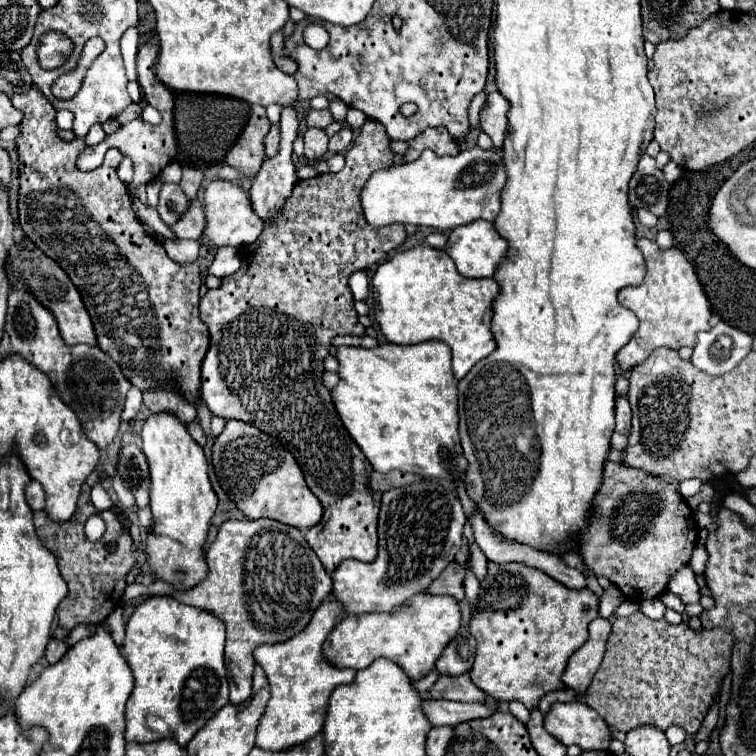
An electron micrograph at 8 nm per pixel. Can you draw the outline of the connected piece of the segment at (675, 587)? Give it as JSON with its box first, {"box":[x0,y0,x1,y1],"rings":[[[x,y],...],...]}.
{"box":[667,566,701,604],"rings":[[[681,566],[669,580],[667,590],[673,592],[675,596],[681,598],[683,604],[695,604],[699,602],[701,594],[699,594],[699,586],[695,582],[695,574],[691,570],[691,566]]]}

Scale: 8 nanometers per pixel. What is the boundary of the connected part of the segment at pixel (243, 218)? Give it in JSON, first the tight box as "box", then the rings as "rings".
{"box":[201,180,263,248],"rings":[[[213,180],[205,188],[205,230],[201,236],[201,244],[211,248],[221,248],[221,246],[245,246],[257,240],[257,236],[263,230],[261,218],[253,212],[249,204],[249,194],[241,190],[241,186],[225,180]]]}

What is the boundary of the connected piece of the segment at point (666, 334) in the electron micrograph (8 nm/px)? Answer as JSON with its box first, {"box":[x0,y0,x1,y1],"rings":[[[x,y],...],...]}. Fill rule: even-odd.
{"box":[617,238,711,372],"rings":[[[641,238],[637,240],[637,248],[643,252],[647,262],[647,276],[641,286],[635,288],[623,288],[619,292],[619,302],[629,308],[641,322],[639,330],[633,334],[629,344],[621,348],[617,354],[617,364],[623,372],[643,364],[649,354],[657,348],[671,348],[679,350],[683,346],[695,346],[697,344],[697,332],[709,330],[709,318],[711,318],[711,306],[707,302],[707,296],[697,280],[697,274],[689,260],[681,254],[677,248],[659,250],[655,242]]]}

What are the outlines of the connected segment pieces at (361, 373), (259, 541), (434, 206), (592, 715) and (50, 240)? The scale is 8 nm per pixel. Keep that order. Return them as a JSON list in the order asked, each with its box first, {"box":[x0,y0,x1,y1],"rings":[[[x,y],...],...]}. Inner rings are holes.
[{"box":[331,342,467,480],"rings":[[[419,342],[413,346],[399,346],[399,344],[379,344],[371,350],[367,348],[351,348],[351,346],[341,346],[337,348],[337,374],[339,374],[339,384],[331,390],[333,394],[333,404],[337,408],[337,414],[343,422],[343,426],[347,428],[349,436],[355,440],[355,444],[361,448],[361,452],[365,454],[365,458],[369,460],[369,464],[373,466],[375,472],[391,472],[391,470],[401,470],[401,472],[411,472],[423,478],[437,478],[437,480],[465,480],[465,468],[467,468],[467,460],[461,454],[461,444],[459,444],[459,436],[457,436],[457,382],[455,376],[451,372],[451,350],[447,344],[443,342]]]},{"box":[165,518,333,704],"rings":[[[269,518],[223,522],[213,546],[207,550],[207,564],[209,564],[209,576],[201,584],[197,584],[197,588],[189,592],[174,592],[165,595],[172,596],[183,604],[207,610],[215,614],[217,618],[225,620],[225,626],[227,626],[225,652],[237,652],[237,656],[225,656],[225,664],[231,676],[229,702],[241,704],[251,696],[253,650],[261,644],[285,642],[293,638],[297,632],[301,632],[309,624],[315,610],[331,594],[333,582],[331,582],[331,576],[325,572],[323,564],[319,562],[317,554],[309,548],[303,532],[293,526],[285,526],[275,520],[269,520]],[[285,578],[287,578],[287,590],[279,590],[277,580],[285,580]]]},{"box":[361,146,505,230],"rings":[[[475,146],[453,158],[439,158],[435,152],[425,150],[415,162],[373,172],[361,188],[361,206],[365,220],[373,228],[399,222],[435,230],[453,230],[475,220],[493,222],[499,214],[503,186],[505,164],[497,150],[481,150]]]},{"box":[545,700,611,750],"rings":[[[575,700],[567,704],[553,704],[545,714],[545,728],[565,746],[577,744],[581,750],[609,750],[611,728],[585,702]]]},{"box":[11,86,209,404],"rings":[[[35,86],[29,88],[29,92],[13,96],[11,104],[23,112],[19,124],[21,132],[15,144],[19,158],[19,224],[25,236],[67,272],[91,316],[97,346],[117,360],[133,386],[141,392],[173,386],[187,402],[197,404],[201,394],[201,364],[209,350],[209,330],[199,318],[199,290],[203,282],[199,262],[173,262],[163,244],[145,234],[143,224],[131,210],[127,184],[123,184],[115,172],[123,158],[117,148],[107,150],[99,168],[81,172],[77,170],[75,160],[83,152],[85,142],[79,138],[65,142],[57,136],[55,110]]]}]

